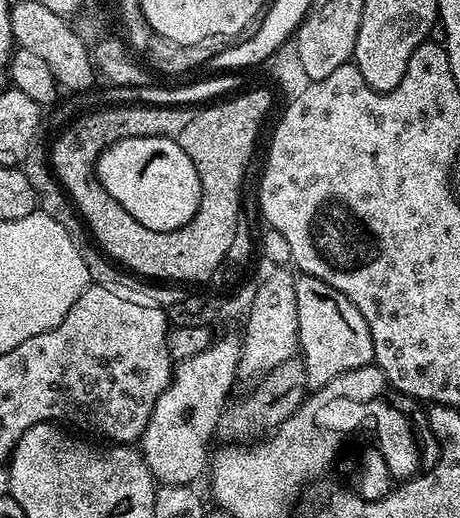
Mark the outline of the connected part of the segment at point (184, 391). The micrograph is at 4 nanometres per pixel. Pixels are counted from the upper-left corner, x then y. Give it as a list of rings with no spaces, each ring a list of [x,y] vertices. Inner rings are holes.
[[[239,335],[224,336],[221,340],[219,337],[213,339],[202,354],[194,354],[194,358],[186,358],[175,365],[172,380],[166,390],[162,390],[150,414],[150,422],[138,441],[144,461],[160,484],[195,485],[203,472],[205,475],[210,464],[208,443],[216,436],[220,415],[233,395],[232,383],[240,372],[241,343]]]

